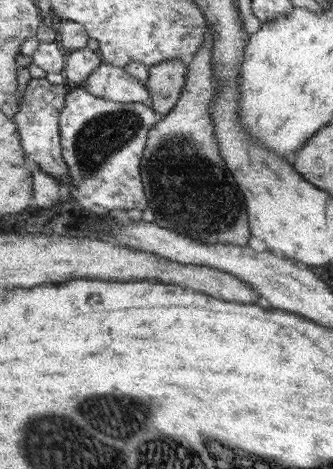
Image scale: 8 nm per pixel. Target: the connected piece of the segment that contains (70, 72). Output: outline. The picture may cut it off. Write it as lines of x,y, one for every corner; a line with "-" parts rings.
88,47
68,52
64,68
64,75
72,86
84,85
96,69
103,64
102,56

